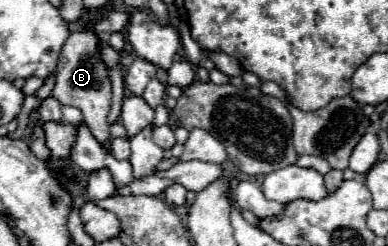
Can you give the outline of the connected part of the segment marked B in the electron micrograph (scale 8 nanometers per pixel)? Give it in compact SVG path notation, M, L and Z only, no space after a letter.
M81 21L69 23L69 37L61 47L57 67L53 71L55 77L55 87L51 95L59 99L61 105L73 105L83 111L85 123L91 131L91 135L103 145L111 147L111 133L107 127L107 115L111 109L111 75L109 67L101 59L101 37L95 33L95 25L83 27Z

